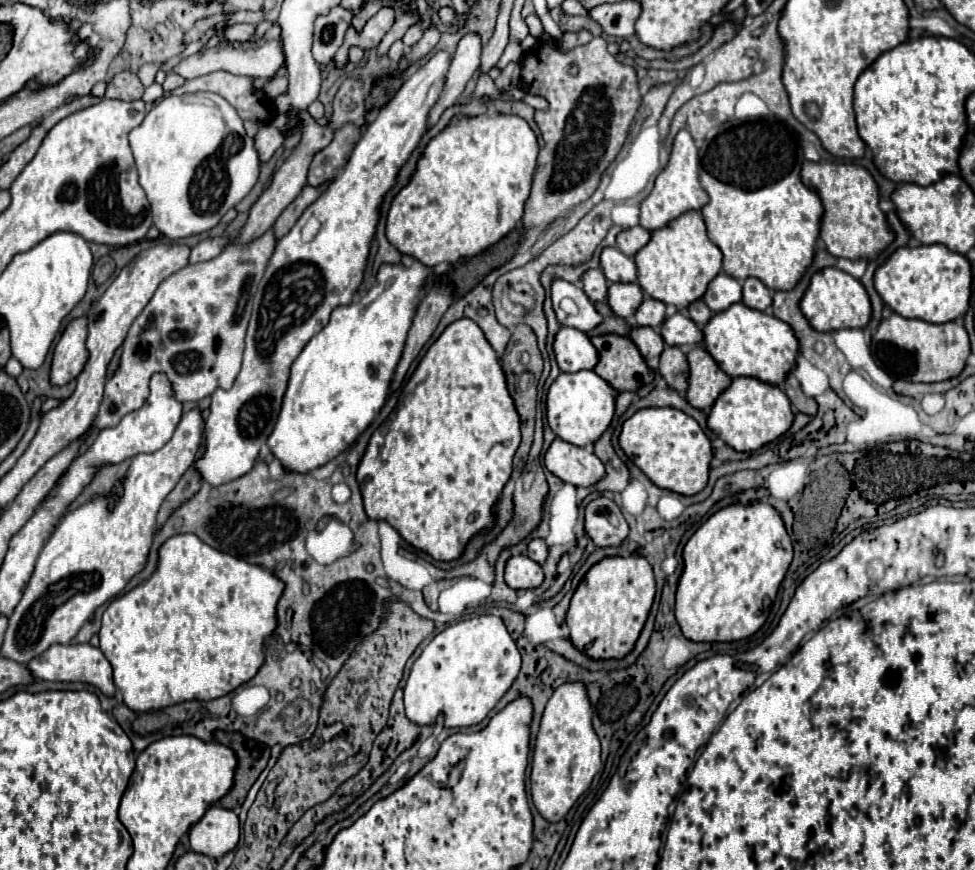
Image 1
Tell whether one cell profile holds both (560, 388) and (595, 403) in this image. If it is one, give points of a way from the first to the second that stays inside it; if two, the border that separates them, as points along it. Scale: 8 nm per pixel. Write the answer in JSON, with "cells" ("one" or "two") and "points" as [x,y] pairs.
{"cells":"one","points":[[576,395]]}

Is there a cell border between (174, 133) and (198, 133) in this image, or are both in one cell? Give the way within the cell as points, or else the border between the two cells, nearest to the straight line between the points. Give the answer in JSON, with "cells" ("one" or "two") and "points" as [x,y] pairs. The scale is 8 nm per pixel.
{"cells":"one","points":[[186,133]]}

